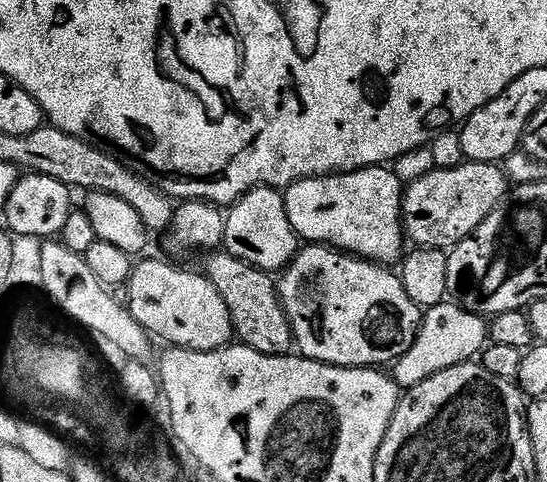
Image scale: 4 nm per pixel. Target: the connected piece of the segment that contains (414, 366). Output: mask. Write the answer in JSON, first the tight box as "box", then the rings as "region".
{"box":[392,300,488,391],"region":[[[453,300],[441,302],[423,313],[416,340],[412,348],[393,363],[392,377],[403,391],[411,390],[416,384],[428,380],[428,376],[444,372],[444,368],[477,359],[487,345],[488,322],[483,315],[468,312]]]}

